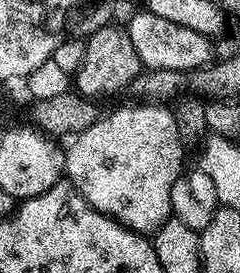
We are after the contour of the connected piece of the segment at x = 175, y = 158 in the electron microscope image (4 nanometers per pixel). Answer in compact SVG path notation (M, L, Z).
M159 103L134 104L135 105L127 106L125 109L113 110L108 117L100 116L86 131L84 131L84 133L78 134L78 136L72 140L75 142L73 142L71 146L69 144L66 146L67 167L65 170L65 177L66 180L70 181L71 184L75 186L77 192L79 192L94 209L101 211L105 216L111 217L117 224L123 225L126 229L131 229L134 233L151 235L158 231L158 229L160 229L172 216L170 192L173 188L174 181L184 172L185 165L183 165L183 154L185 154L185 148L181 143L181 139L178 138L177 123L175 122L173 112L170 108L164 107Z

